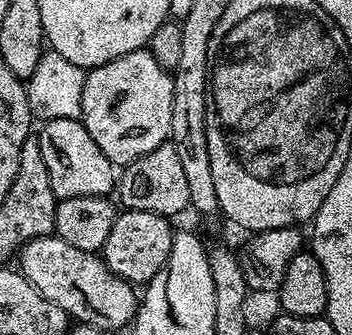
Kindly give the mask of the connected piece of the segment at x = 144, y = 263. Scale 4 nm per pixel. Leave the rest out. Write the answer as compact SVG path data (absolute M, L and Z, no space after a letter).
M129 209L121 212L116 218L114 227L110 227L110 235L106 235L106 243L102 250L108 270L123 281L129 281L134 287L147 286L170 255L174 232L172 224L169 218L150 211Z

